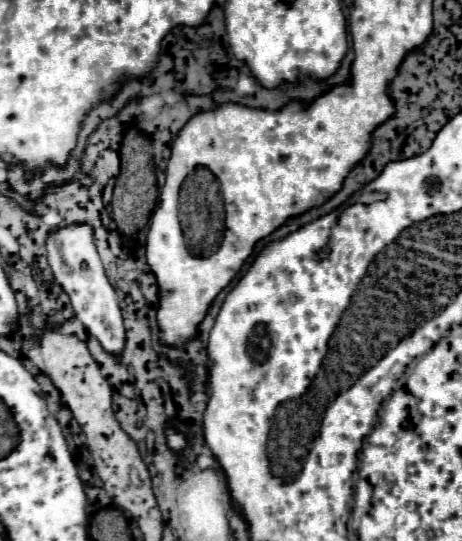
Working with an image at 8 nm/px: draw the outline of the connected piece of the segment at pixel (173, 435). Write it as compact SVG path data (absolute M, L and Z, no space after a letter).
M168 429L168 447L172 447L174 451L182 451L186 447L186 437L176 429Z

